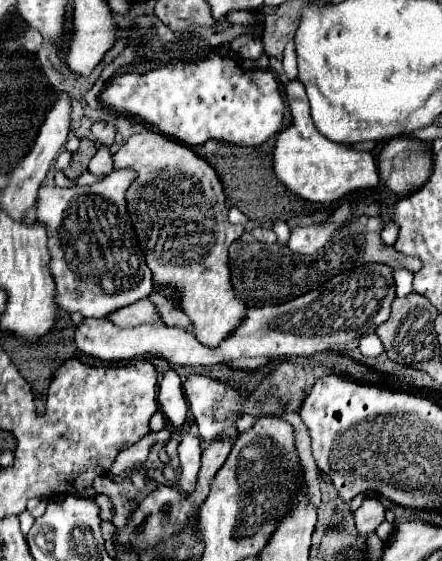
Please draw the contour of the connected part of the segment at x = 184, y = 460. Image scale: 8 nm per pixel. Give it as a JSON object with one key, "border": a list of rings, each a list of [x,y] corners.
{"border":[[[185,433],[179,449],[179,463],[181,463],[181,475],[179,475],[179,487],[185,493],[191,493],[195,489],[195,479],[197,479],[197,471],[201,467],[201,449],[199,449],[199,439],[191,433]]]}

